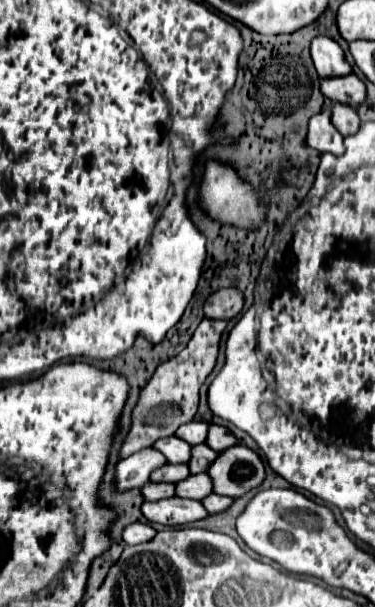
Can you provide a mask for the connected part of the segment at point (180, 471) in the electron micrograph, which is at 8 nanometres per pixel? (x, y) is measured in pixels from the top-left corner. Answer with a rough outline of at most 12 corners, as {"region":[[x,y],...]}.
{"region":[[165,464],[151,482],[177,482],[191,474],[189,466]]}

